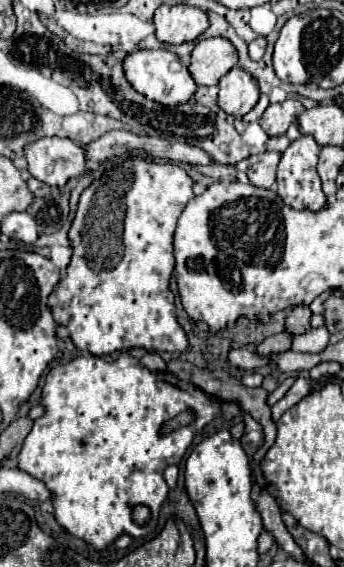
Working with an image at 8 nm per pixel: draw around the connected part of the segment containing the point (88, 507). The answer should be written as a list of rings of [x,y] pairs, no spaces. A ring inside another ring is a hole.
[[[123,352],[115,362],[107,362],[99,356],[77,356],[67,364],[53,366],[45,376],[41,404],[45,414],[35,420],[33,430],[25,438],[17,456],[17,468],[45,482],[53,494],[51,502],[55,508],[55,520],[69,530],[69,534],[89,542],[95,550],[105,550],[123,534],[143,538],[155,530],[161,504],[169,494],[163,470],[169,464],[181,462],[191,446],[195,428],[203,428],[221,414],[221,406],[195,384],[189,384],[171,372],[151,372],[127,352]],[[185,410],[193,412],[193,422],[189,426],[181,426],[169,434],[159,434],[163,422]],[[137,504],[147,504],[153,510],[153,520],[145,526],[137,526],[131,518],[131,510]]]

